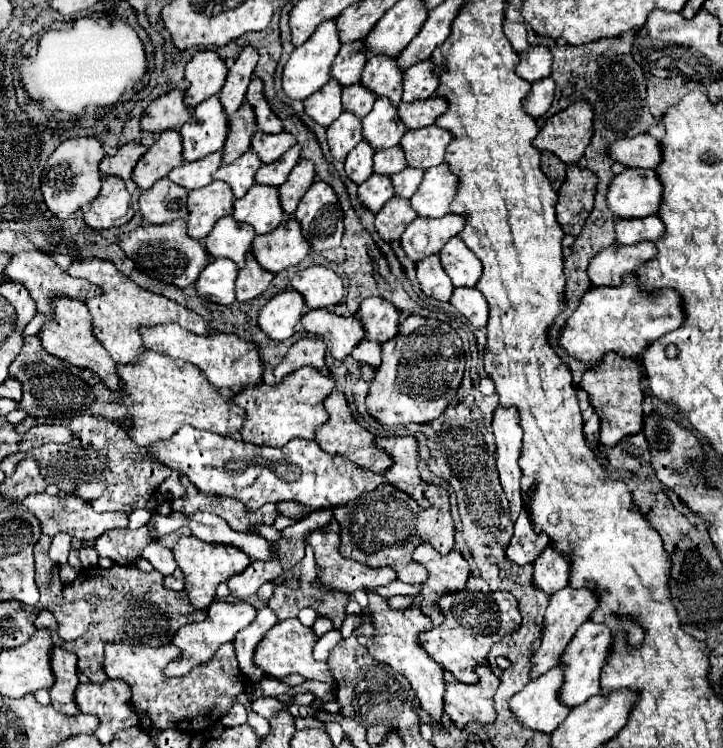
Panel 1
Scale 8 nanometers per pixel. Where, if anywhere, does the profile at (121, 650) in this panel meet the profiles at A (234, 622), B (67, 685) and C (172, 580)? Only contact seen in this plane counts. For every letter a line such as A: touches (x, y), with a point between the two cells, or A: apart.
A: touches (180, 656)
B: apart
C: apart

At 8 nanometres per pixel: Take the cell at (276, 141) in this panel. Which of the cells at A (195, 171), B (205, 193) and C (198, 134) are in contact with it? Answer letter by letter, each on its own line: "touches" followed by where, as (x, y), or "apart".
A: apart
B: apart
C: apart

